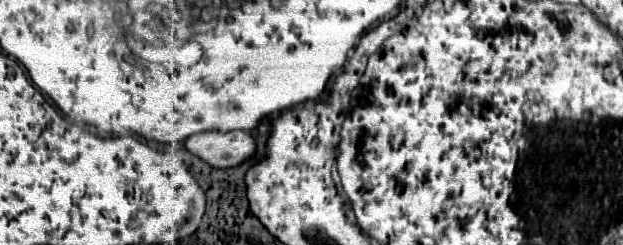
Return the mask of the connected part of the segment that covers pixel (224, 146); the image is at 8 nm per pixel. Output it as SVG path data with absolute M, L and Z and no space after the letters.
M207 130L185 140L185 148L211 164L213 168L231 168L247 160L255 152L255 140L249 132L217 132Z

